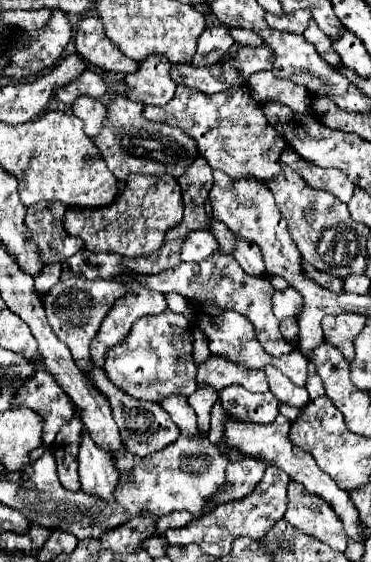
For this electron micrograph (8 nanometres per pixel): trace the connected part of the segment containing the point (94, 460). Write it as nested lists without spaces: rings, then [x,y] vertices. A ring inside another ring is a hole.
[[[88,430],[82,432],[82,444],[78,454],[78,474],[82,482],[82,492],[98,496],[102,500],[114,500],[114,488],[120,476],[116,474],[112,456],[102,448],[96,448]]]

